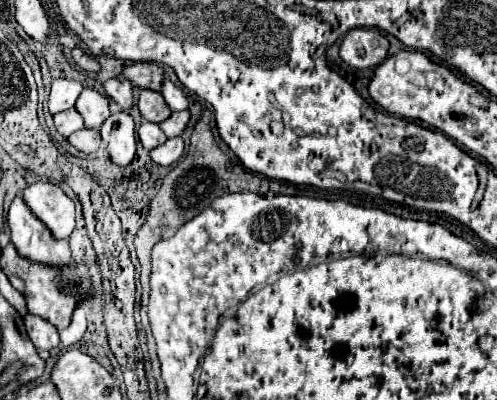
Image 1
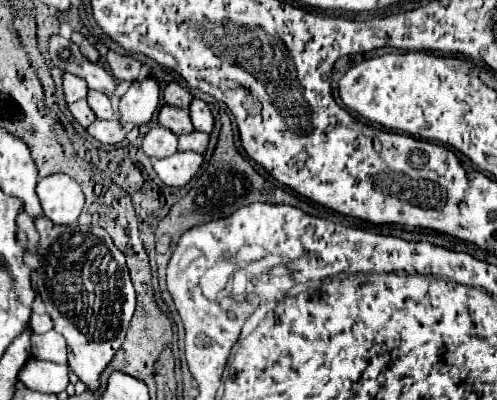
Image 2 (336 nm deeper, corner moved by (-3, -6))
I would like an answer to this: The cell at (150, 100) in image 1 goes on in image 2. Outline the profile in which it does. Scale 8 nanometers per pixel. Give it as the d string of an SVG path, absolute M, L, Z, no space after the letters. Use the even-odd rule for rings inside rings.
M164 105L160 109L158 123L176 135L184 135L184 133L194 131L192 121L190 121L190 113L186 109L178 109L178 107L170 107L170 105Z

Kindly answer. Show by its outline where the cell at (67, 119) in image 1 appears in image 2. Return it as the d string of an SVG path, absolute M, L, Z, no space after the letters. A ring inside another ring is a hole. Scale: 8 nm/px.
M80 99L80 101L72 103L72 105L70 105L70 111L72 111L74 119L76 119L84 129L86 129L86 127L96 119L96 115L94 115L94 111L88 107L86 99Z

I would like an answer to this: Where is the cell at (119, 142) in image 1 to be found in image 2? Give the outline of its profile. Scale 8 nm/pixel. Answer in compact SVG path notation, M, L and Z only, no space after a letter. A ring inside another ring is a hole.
M142 77L130 83L130 89L120 99L120 121L124 127L142 127L152 119L152 113L158 107L160 97L160 83L154 77Z

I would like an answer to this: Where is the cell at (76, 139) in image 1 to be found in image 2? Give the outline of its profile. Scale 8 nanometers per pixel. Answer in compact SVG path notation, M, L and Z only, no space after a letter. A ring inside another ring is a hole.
M96 119L90 127L88 127L88 135L92 135L94 139L98 139L104 145L112 145L118 143L126 137L126 129L120 121L110 119L110 121L100 121Z

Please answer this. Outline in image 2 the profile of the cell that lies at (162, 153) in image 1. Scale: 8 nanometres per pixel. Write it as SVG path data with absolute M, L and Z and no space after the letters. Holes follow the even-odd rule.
M174 153L172 157L154 161L154 171L168 187L184 187L192 181L192 177L198 173L198 169L204 163L204 155L200 153Z

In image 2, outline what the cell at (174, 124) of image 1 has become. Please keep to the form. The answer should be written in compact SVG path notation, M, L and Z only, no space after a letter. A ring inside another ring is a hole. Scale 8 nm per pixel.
M194 131L188 135L180 135L180 143L178 143L178 151L196 151L196 153L206 153L208 149L208 141L210 135Z

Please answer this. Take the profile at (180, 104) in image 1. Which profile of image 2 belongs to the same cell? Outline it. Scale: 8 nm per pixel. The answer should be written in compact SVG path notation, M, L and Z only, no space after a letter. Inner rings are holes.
M194 99L192 105L190 105L190 117L192 117L192 123L196 127L196 131L202 131L202 133L212 133L214 129L214 117L208 109L208 105L200 99Z

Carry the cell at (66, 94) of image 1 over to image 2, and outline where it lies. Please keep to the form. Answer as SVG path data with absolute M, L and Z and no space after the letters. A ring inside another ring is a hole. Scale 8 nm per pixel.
M64 73L64 93L66 93L66 103L70 105L78 99L84 99L88 93L88 87L86 87L84 79L80 79L78 75Z

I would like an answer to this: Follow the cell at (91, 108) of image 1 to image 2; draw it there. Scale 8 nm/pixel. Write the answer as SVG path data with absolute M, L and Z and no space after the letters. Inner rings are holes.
M94 89L88 91L88 105L96 113L98 119L112 119L114 117L114 109L112 109L110 99L100 91L94 91Z

